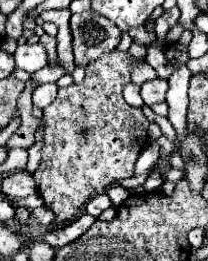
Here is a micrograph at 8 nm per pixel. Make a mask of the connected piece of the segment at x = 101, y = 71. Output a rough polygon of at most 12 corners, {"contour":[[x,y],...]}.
{"contour":[[111,51],[43,111],[33,175],[55,225],[135,173],[147,117]]}

